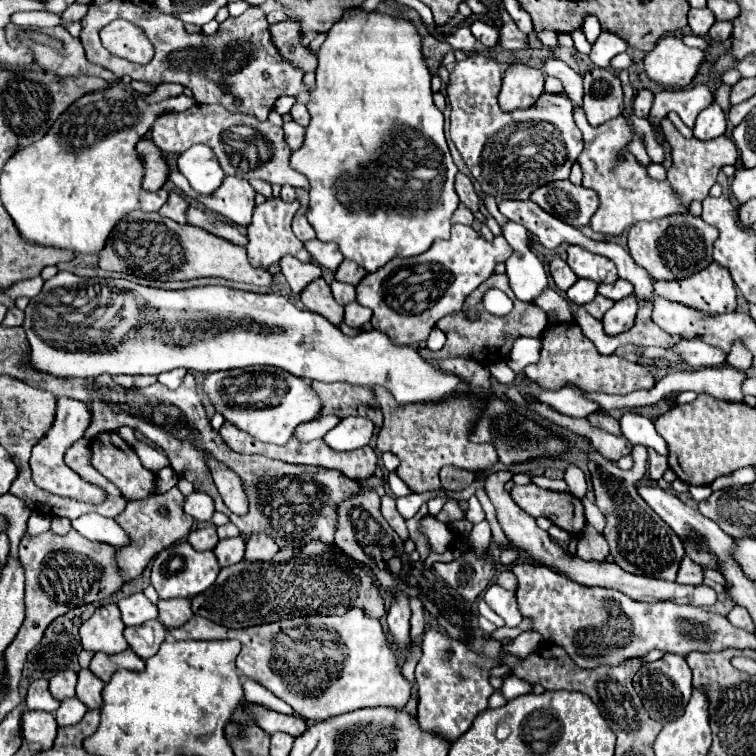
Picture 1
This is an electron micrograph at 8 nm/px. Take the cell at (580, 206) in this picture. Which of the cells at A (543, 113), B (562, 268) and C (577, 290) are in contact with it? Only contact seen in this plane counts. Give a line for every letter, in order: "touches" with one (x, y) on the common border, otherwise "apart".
A: touches (546, 183)
B: apart
C: apart

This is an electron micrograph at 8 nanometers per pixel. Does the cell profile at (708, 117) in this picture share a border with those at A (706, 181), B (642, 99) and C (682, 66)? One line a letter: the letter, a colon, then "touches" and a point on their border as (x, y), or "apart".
A: touches (708, 139)
B: apart
C: apart

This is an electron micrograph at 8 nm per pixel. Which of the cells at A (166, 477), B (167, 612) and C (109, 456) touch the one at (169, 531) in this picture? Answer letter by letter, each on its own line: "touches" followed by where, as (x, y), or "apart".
A: touches (165, 492)
B: apart
C: touches (140, 498)

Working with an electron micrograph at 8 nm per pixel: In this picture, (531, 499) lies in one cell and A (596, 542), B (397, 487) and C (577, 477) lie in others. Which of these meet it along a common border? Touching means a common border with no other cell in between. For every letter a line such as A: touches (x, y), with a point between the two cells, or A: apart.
A: touches (580, 539)
B: apart
C: touches (575, 496)

